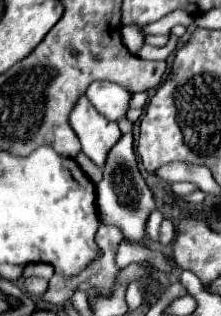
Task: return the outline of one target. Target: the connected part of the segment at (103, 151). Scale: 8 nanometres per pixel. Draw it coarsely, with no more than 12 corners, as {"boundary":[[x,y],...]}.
{"boundary":[[80,97],[70,125],[82,151],[104,167],[110,149],[122,137],[86,97]]}

